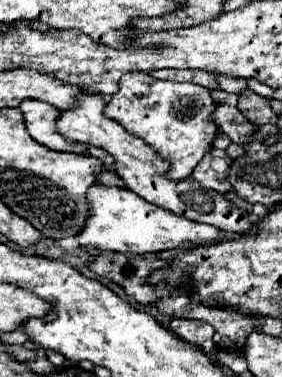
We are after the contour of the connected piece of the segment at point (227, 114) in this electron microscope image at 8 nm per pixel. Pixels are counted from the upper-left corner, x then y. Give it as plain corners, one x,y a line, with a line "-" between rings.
218,106
218,110
212,114
212,120
218,124
218,128
222,132
226,132
232,142
236,144
244,144
248,140
244,140
246,136
250,136
258,126
254,126
248,118
242,116
242,112
238,108
232,106

